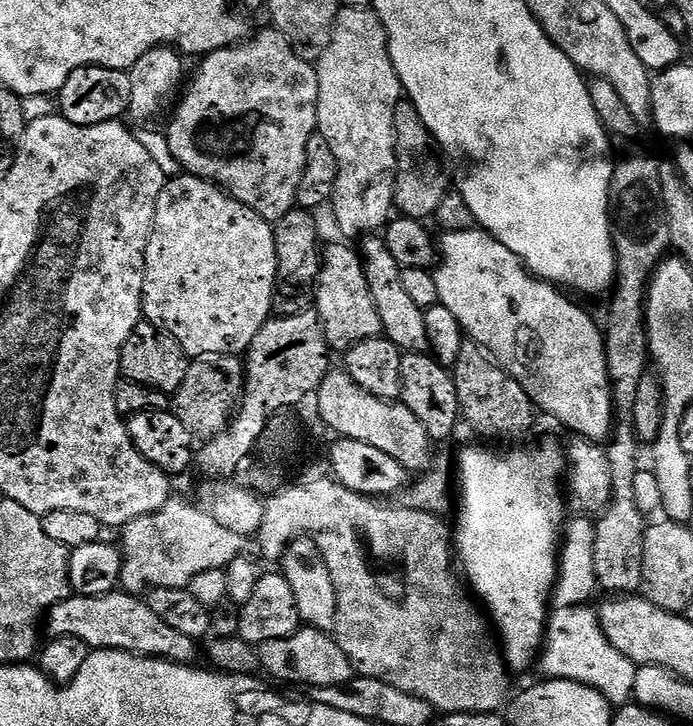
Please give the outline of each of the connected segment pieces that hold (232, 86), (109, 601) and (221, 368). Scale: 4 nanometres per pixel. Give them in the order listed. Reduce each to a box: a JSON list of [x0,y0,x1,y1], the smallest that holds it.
[[168,26,318,222],[42,590,198,665],[170,354,246,438]]

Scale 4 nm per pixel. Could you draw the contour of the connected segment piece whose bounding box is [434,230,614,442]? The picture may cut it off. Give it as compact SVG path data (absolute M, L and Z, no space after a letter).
M483 230L466 232L445 231L442 237L444 237L444 241L441 239L438 244L438 256L442 263L434 272L436 281L438 282L439 303L442 306L446 306L446 310L450 310L450 314L454 314L454 318L458 318L465 337L480 345L492 360L496 361L501 368L504 368L509 375L516 379L518 385L526 390L526 394L529 395L530 400L533 401L535 407L541 413L544 411L546 415L553 416L558 423L565 424L570 430L569 433L585 436L587 440L597 442L607 441L614 431L614 409L612 407L612 383L610 382L610 374L608 373L606 350L604 349L604 332L601 325L599 328L574 301L567 300L563 296L565 293L557 285L550 284L548 281L540 279L539 276L532 275L513 252L506 250L506 246L502 246L502 242L498 242L494 237L488 235L487 232Z

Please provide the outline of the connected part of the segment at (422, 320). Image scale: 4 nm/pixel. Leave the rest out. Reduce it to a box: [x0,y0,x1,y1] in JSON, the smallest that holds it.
[358,234,430,352]

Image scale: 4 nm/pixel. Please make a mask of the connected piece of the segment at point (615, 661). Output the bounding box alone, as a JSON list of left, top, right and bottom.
[538,604,637,706]

